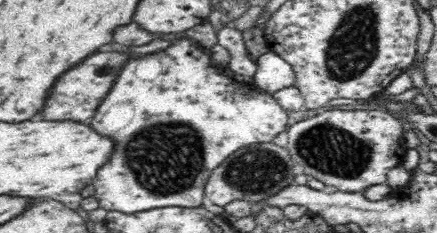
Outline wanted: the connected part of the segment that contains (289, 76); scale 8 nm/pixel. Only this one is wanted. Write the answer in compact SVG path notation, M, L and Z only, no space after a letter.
M274 52L262 54L256 63L258 69L254 74L254 82L266 93L277 92L296 83L291 65Z

